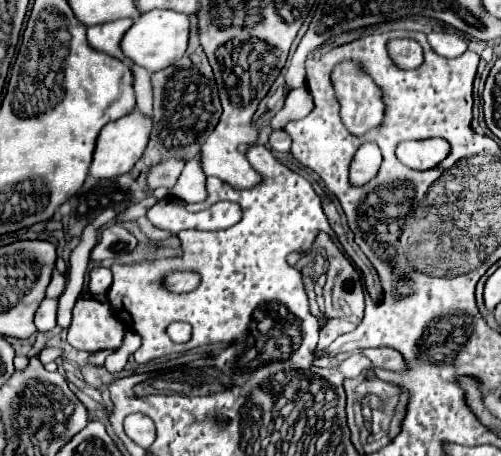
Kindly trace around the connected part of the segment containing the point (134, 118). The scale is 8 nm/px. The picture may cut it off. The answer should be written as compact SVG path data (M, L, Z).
M139 110L131 112L129 116L123 116L121 120L109 122L97 138L97 148L93 152L89 176L93 176L93 178L115 178L115 176L121 176L125 172L131 172L131 168L141 158L141 154L147 146L149 132L151 132L151 120L145 118Z

